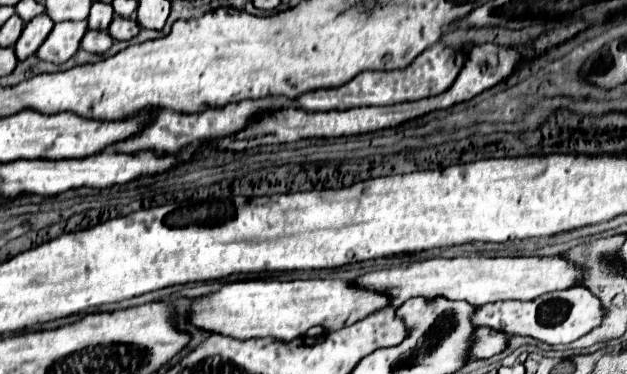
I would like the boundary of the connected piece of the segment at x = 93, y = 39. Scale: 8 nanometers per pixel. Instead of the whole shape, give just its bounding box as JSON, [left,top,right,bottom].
[82,31,114,55]

